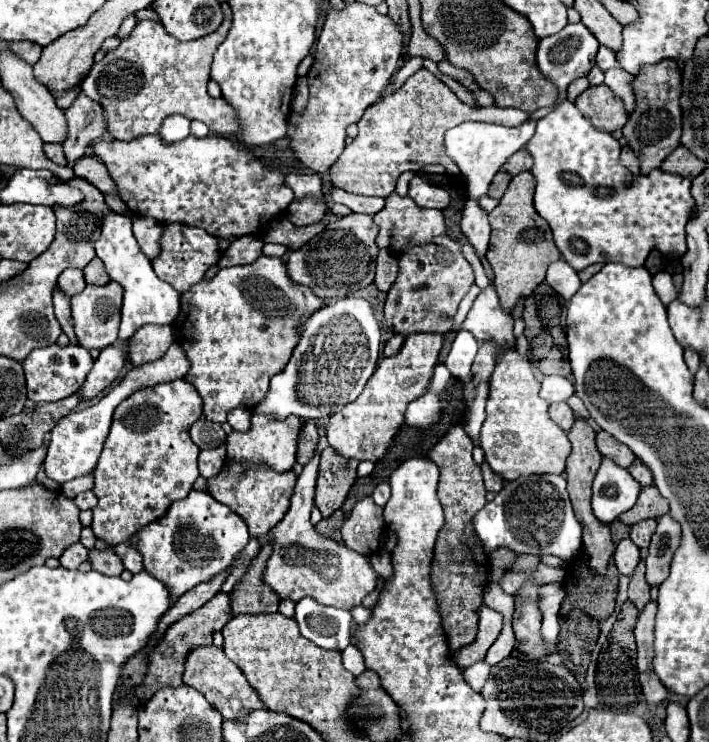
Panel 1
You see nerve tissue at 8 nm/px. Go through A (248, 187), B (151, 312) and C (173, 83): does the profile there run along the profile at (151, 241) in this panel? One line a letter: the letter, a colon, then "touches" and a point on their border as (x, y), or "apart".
A: touches (151, 217)
B: touches (137, 242)
C: apart

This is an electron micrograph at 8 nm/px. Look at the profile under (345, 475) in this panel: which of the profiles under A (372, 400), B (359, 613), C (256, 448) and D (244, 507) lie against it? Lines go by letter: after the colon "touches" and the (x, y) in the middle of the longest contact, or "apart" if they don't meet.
A: touches (341, 454)
B: apart
C: apart
D: apart

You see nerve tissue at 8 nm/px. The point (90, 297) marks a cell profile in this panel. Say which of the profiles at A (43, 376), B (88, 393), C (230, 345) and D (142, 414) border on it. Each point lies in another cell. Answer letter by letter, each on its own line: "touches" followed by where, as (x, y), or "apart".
A: touches (83, 346)
B: touches (108, 344)
C: apart
D: apart

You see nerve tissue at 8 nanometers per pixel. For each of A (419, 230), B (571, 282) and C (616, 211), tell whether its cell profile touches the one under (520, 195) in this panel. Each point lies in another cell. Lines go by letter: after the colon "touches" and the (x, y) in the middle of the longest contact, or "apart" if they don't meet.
A: apart
B: touches (548, 267)
C: touches (542, 217)

